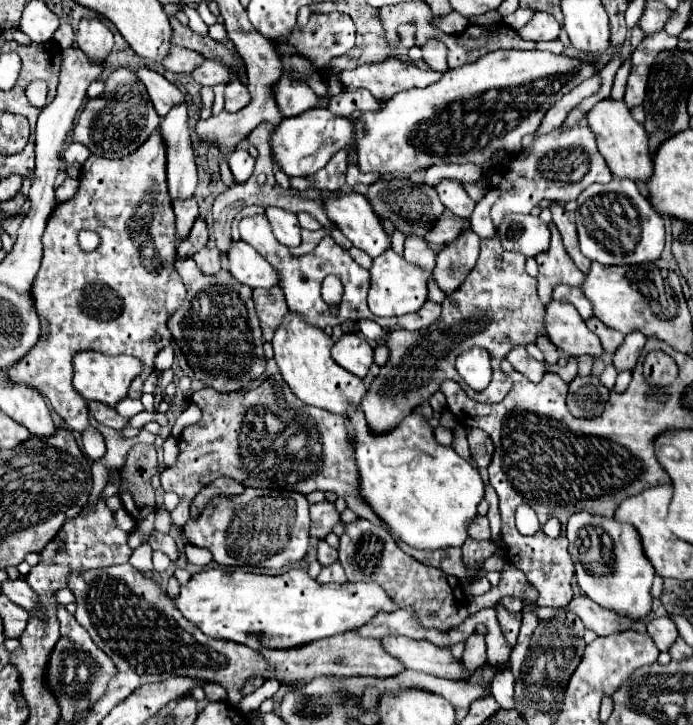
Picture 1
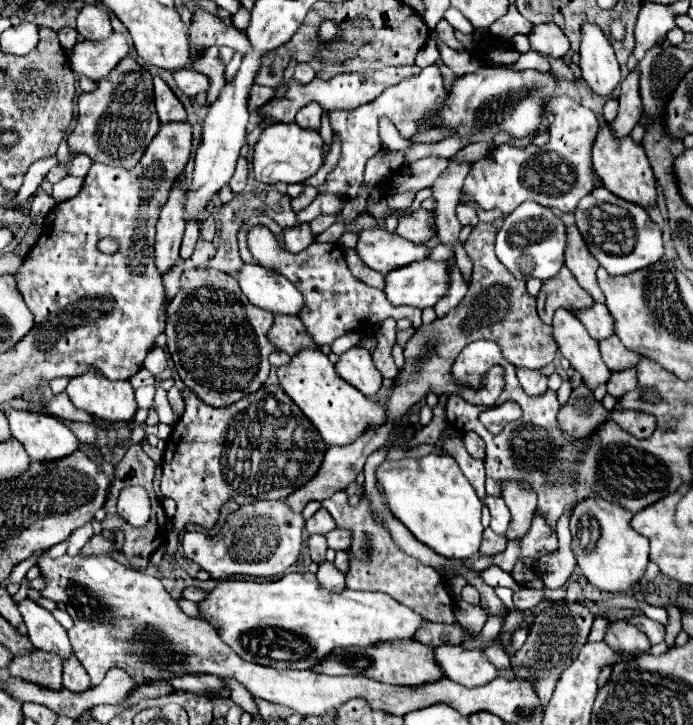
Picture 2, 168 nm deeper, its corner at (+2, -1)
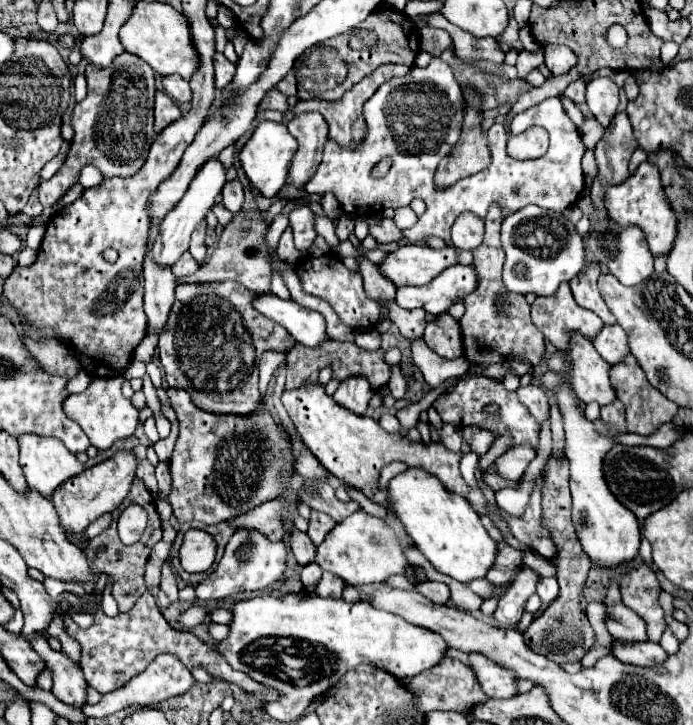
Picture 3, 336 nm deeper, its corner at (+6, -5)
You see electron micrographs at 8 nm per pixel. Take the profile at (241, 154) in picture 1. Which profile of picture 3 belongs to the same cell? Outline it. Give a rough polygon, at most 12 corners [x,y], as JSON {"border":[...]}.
{"border":[[239,178],[227,182],[225,208],[237,214],[243,204],[243,184]]}

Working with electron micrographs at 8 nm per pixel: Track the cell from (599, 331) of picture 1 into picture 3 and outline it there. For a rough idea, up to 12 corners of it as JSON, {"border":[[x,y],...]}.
{"border":[[631,354],[609,370],[627,432],[653,434],[677,404],[647,380]]}

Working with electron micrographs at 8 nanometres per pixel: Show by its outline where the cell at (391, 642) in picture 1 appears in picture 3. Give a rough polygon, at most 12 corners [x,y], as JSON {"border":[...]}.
{"border":[[471,652],[469,666],[489,698],[517,694],[517,676]]}

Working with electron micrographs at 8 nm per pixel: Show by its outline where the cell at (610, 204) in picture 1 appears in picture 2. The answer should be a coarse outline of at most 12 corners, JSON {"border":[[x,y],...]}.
{"border":[[607,188],[575,210],[589,252],[613,276],[661,260],[659,226]]}

